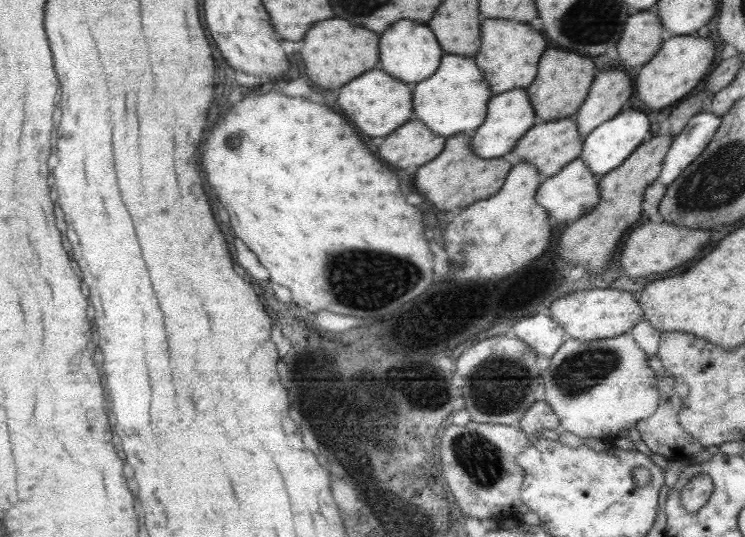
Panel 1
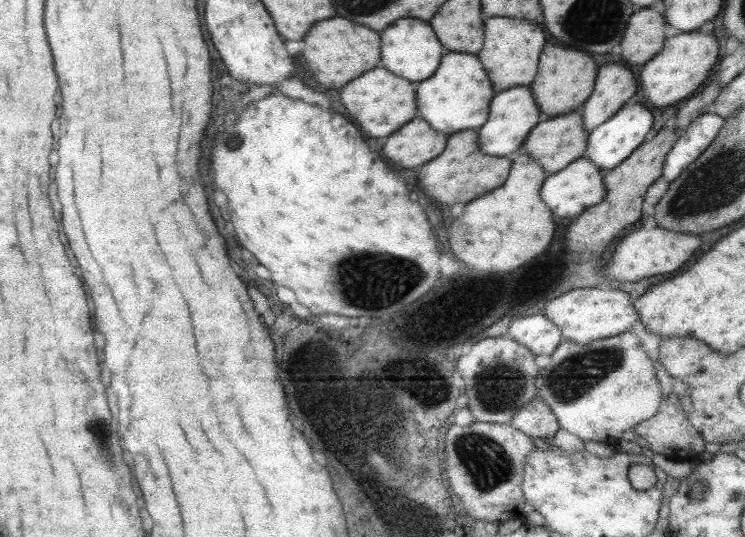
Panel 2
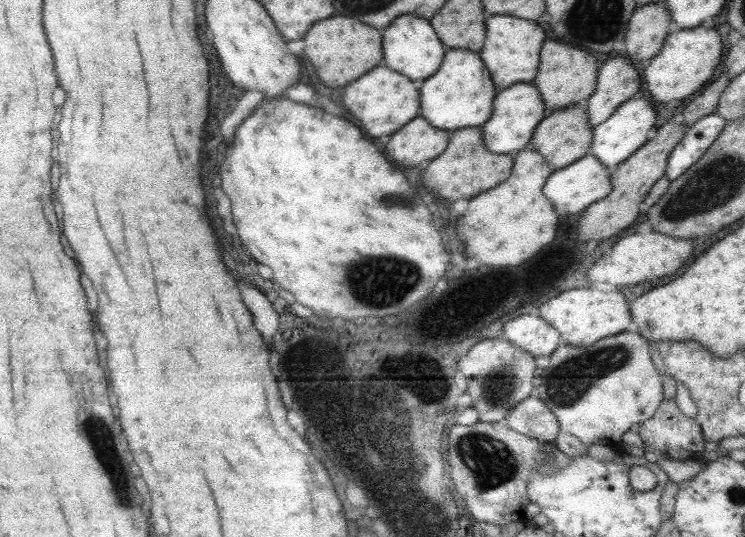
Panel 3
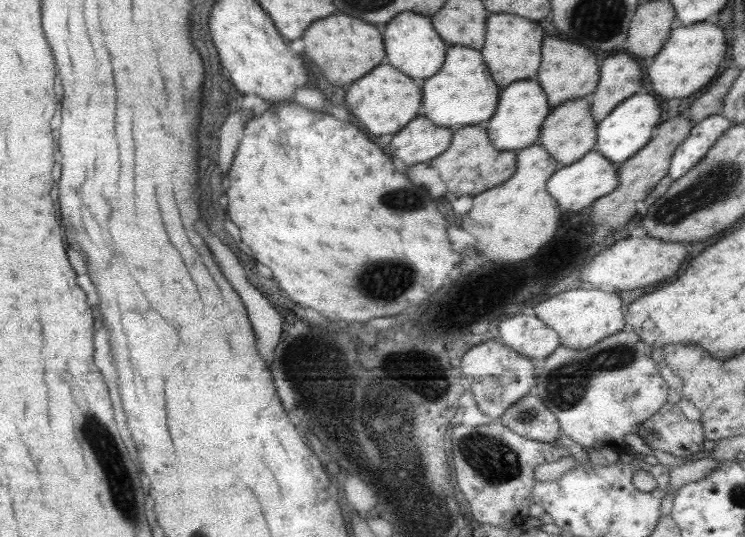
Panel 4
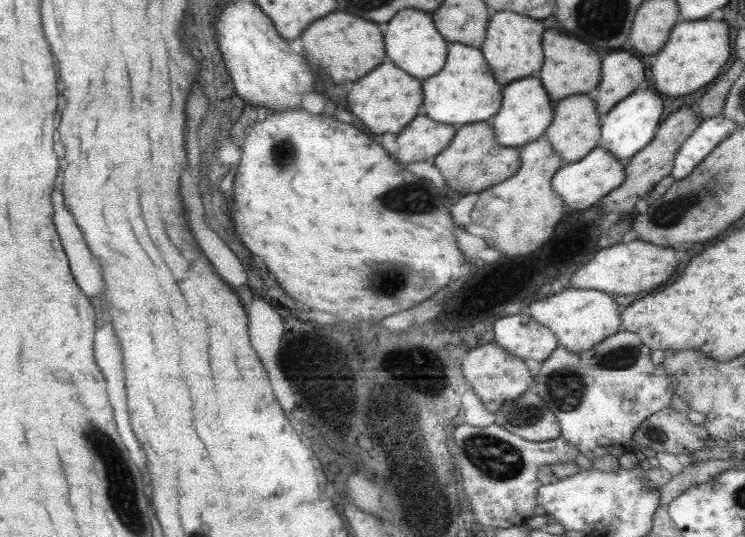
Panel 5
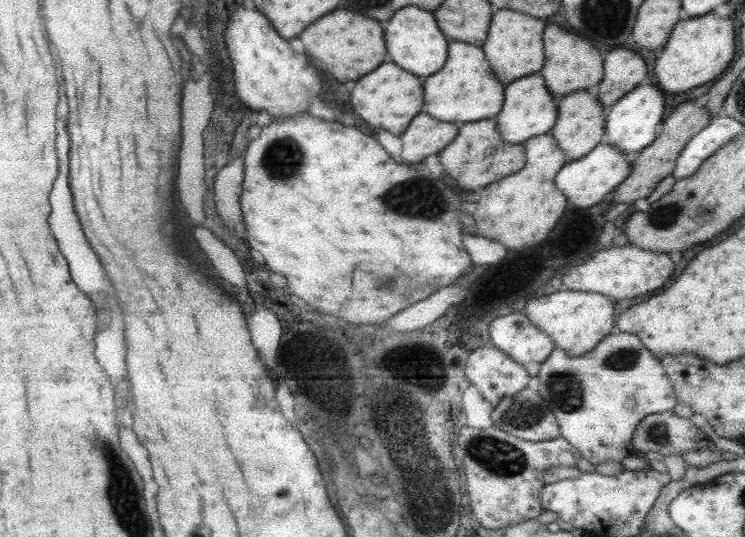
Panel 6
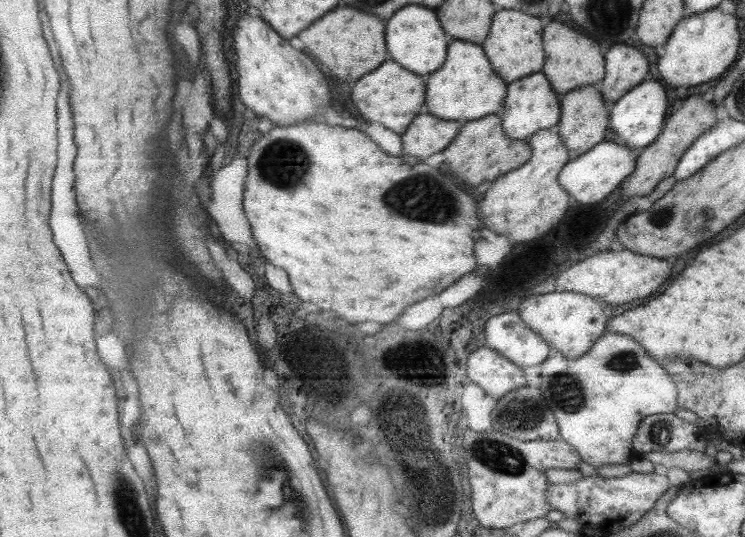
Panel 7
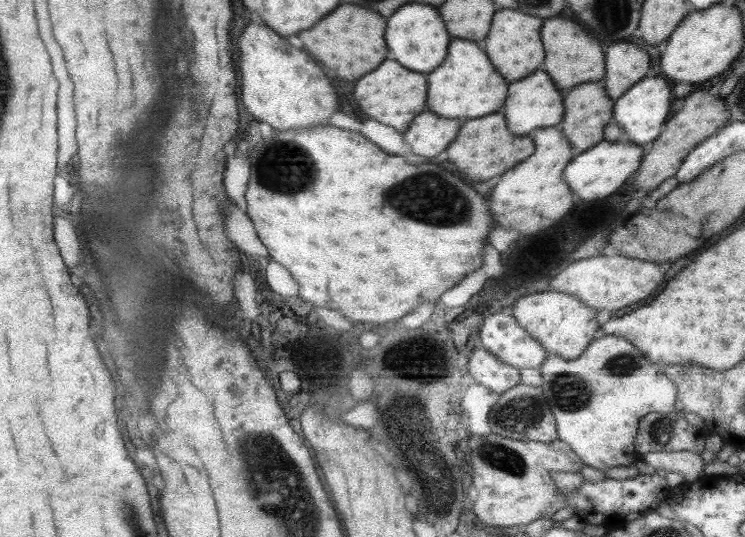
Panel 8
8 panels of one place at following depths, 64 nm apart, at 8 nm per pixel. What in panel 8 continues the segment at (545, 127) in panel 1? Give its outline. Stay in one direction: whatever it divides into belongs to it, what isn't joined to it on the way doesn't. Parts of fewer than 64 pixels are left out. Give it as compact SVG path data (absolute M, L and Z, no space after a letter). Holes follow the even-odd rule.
M593 81L578 84L563 93L564 111L559 128L575 154L591 148L604 139L603 128L612 121L613 103L614 101L604 92L603 86Z

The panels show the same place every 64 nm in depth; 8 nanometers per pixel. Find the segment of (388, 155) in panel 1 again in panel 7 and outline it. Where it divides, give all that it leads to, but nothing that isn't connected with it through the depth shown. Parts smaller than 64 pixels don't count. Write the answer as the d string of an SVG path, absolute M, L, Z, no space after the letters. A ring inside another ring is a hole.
M419 114L401 136L401 152L415 158L425 158L429 154L441 152L451 142L451 138L455 138L461 125L460 121L439 120L431 114Z

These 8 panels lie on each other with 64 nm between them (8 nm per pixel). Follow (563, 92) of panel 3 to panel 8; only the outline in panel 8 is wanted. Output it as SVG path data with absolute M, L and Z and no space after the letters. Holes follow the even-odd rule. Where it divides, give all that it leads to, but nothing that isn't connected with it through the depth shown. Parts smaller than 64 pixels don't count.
M547 18L540 30L544 48L541 68L549 75L555 86L563 92L585 82L601 80L605 74L605 62L599 42L589 36L579 24L567 18Z

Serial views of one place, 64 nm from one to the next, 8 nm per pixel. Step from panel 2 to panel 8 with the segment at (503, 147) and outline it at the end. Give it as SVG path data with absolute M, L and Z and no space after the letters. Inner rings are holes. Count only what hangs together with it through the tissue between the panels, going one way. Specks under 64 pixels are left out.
M542 69L519 79L519 82L510 82L507 86L507 98L501 108L507 130L515 136L529 135L533 129L541 127L559 126L563 119L563 91L555 86L549 75Z

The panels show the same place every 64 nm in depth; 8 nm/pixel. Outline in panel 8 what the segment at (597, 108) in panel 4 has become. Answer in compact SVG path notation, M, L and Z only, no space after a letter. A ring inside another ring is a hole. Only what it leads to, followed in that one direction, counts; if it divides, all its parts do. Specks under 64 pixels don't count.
M617 42L605 50L604 92L611 100L623 95L649 70L647 52L631 42Z

